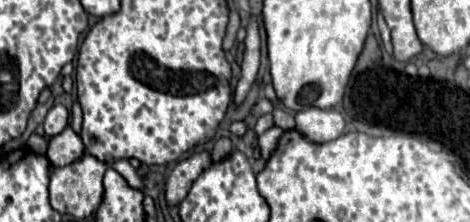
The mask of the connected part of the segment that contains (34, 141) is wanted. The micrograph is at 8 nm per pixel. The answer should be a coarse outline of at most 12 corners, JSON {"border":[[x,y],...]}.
{"border":[[31,134],[27,140],[35,154],[45,154],[47,140],[39,134]]}

